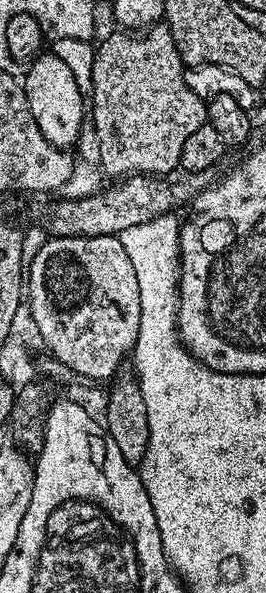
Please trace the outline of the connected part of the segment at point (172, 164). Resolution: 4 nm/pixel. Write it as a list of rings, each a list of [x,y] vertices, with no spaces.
[[[166,23],[152,25],[142,35],[114,32],[95,49],[89,88],[89,121],[94,125],[100,143],[102,172],[112,173],[115,179],[124,175],[171,175],[167,173],[180,168],[181,147],[185,147],[185,139],[207,121],[207,106],[189,89],[183,60]]]

